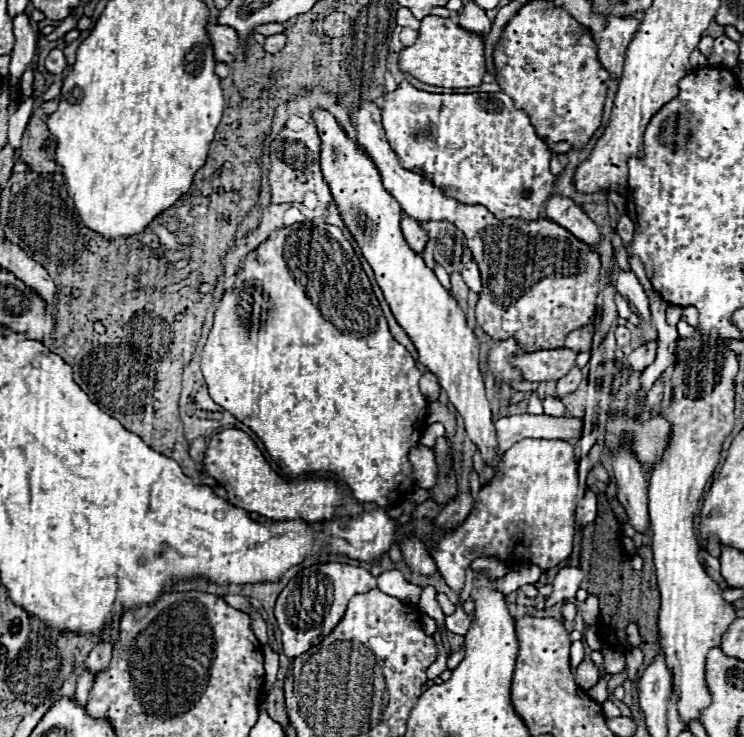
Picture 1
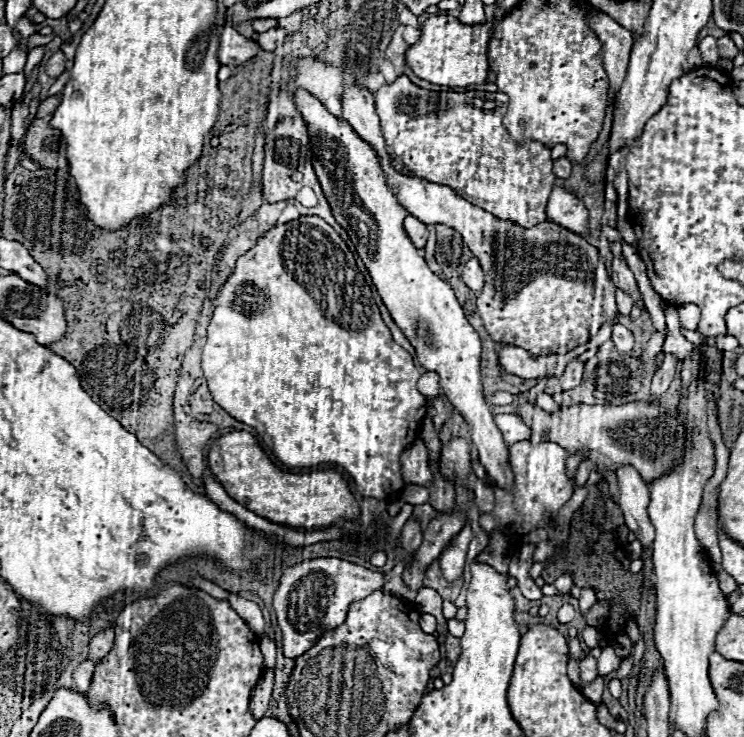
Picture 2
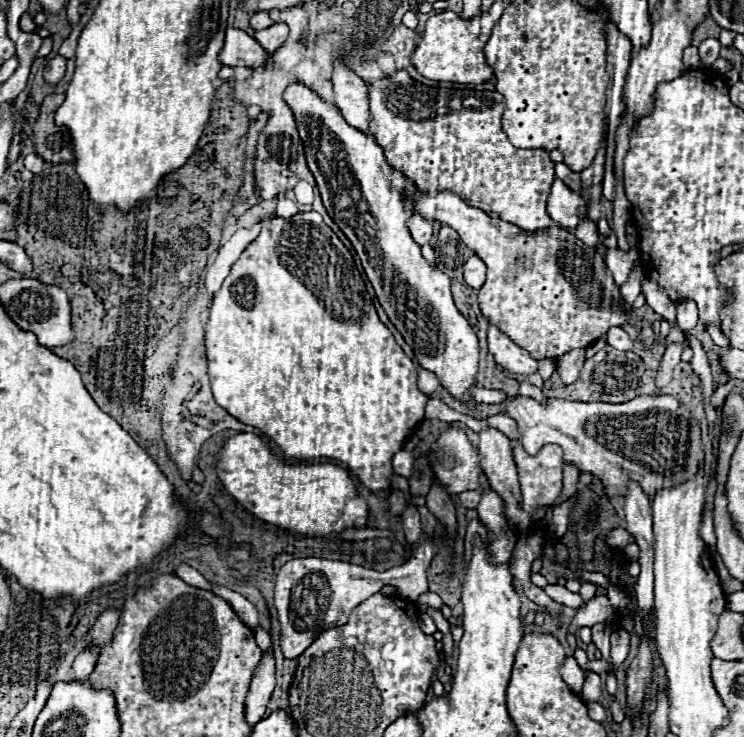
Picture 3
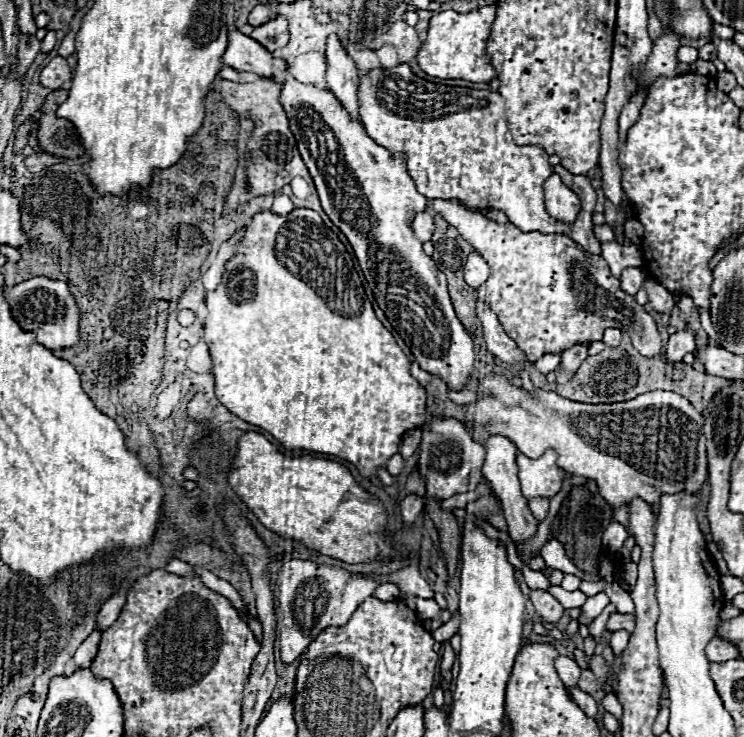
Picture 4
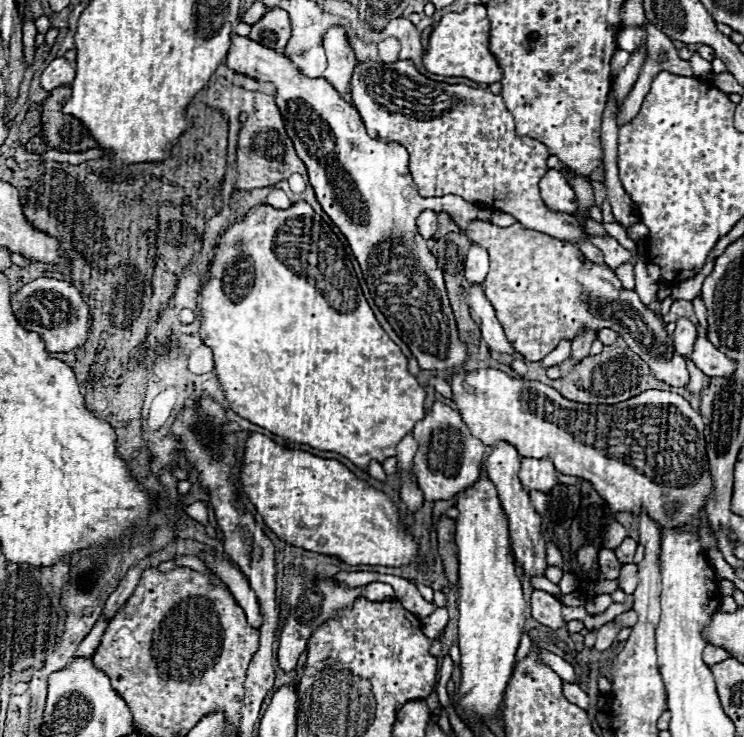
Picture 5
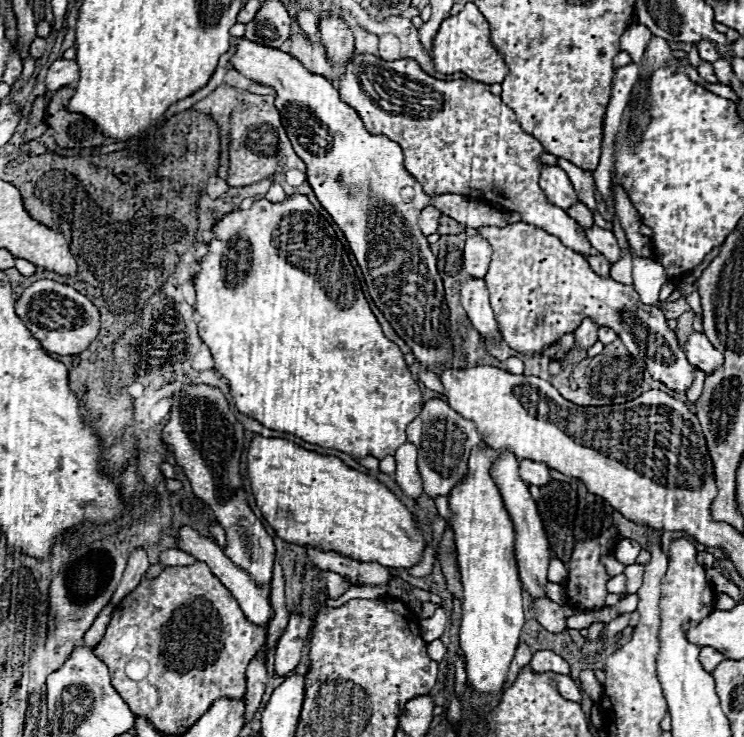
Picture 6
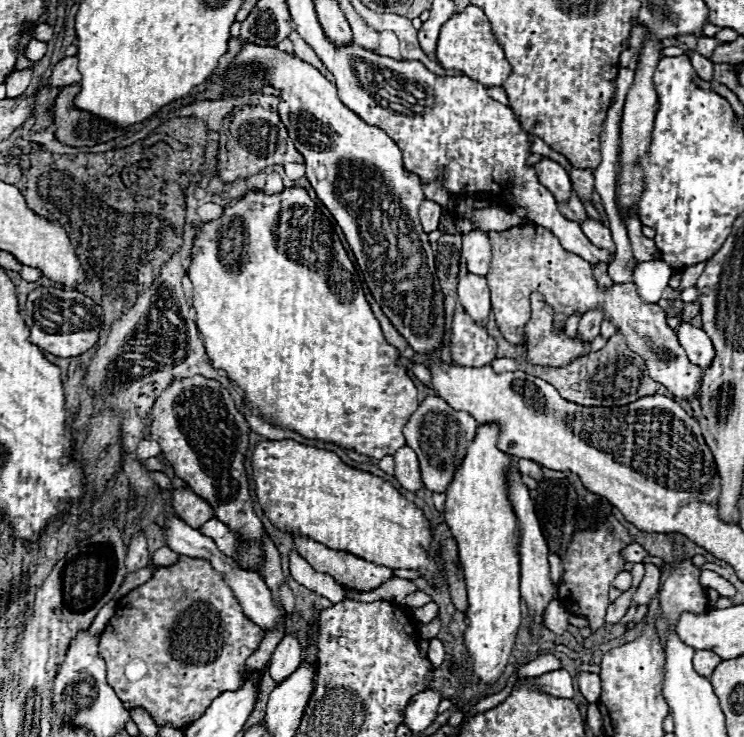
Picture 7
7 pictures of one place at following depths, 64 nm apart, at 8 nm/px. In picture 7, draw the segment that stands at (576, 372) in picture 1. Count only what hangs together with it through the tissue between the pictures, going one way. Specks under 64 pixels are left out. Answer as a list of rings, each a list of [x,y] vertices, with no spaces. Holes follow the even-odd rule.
[[[598,310],[586,312],[580,320],[580,326],[578,326],[580,338],[584,342],[592,342],[600,334],[600,322],[602,322],[602,312],[598,312]]]

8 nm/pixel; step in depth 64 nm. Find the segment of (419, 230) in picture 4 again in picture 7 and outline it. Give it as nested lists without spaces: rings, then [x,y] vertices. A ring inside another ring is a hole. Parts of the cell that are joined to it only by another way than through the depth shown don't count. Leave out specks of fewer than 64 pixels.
[[[424,200],[422,208],[420,208],[420,222],[422,222],[422,228],[426,234],[438,230],[438,224],[440,224],[440,214],[442,214],[442,208],[430,200]]]

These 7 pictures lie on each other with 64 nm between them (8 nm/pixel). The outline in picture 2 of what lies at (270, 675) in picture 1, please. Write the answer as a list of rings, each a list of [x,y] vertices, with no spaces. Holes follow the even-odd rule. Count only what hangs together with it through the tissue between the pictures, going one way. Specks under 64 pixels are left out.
[[[262,636],[260,638],[260,648],[262,648],[262,654],[266,658],[266,668],[274,670],[276,668],[276,646],[274,646],[274,642],[268,636]]]

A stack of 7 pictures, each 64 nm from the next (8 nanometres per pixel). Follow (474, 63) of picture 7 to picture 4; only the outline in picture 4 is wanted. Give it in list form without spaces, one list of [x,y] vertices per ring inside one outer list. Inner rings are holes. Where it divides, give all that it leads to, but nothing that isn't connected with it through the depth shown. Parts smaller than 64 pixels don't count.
[[[496,4],[476,8],[468,14],[458,14],[454,10],[434,14],[430,18],[428,36],[416,54],[416,60],[422,72],[444,80],[468,80],[468,82],[494,80],[496,70],[492,68],[486,56],[486,42],[488,42],[494,18],[496,18]]]

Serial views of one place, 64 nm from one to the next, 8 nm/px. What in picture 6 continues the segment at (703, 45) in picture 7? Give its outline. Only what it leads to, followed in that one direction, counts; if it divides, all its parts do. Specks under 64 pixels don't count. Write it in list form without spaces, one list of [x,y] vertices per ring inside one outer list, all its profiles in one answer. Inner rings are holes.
[[[696,44],[696,48],[700,52],[700,58],[706,60],[706,62],[716,62],[720,58],[714,44]]]

